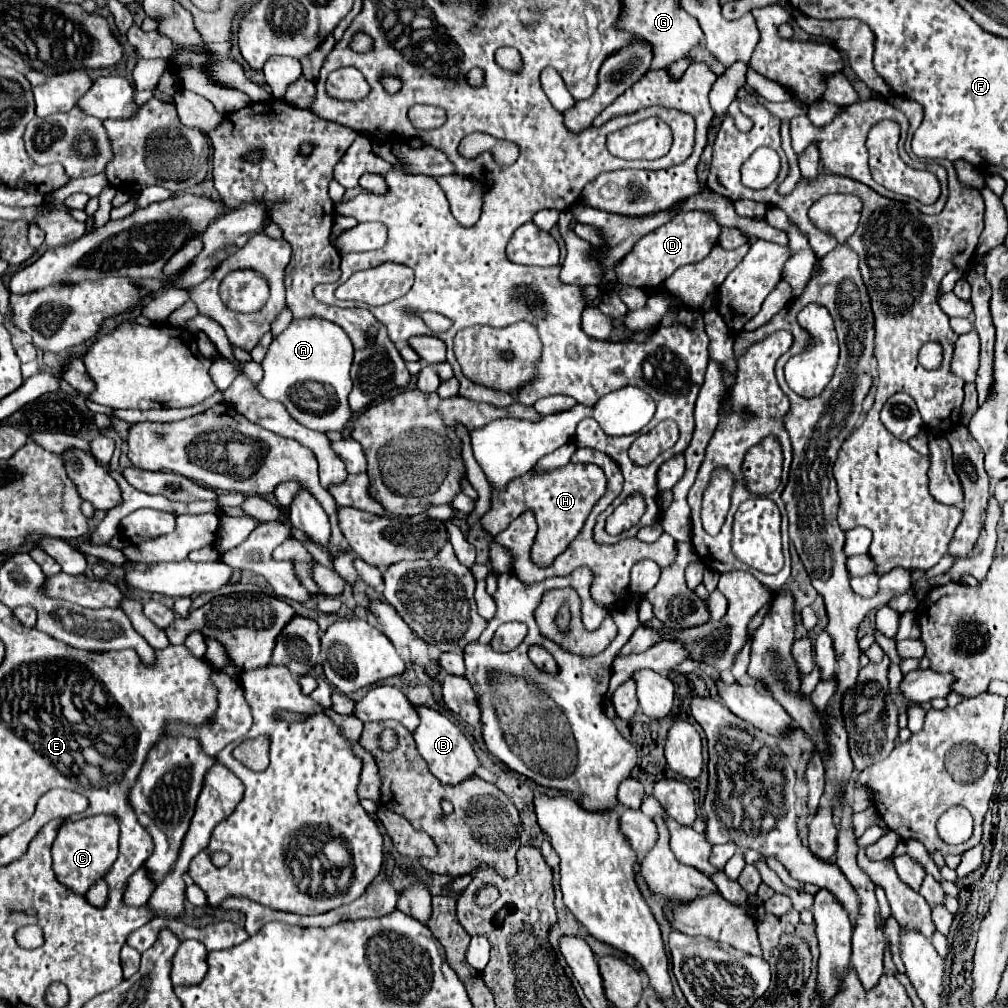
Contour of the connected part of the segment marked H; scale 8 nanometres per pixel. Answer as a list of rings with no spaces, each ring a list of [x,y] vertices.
[[[567,463],[565,467],[545,473],[529,471],[519,479],[513,479],[505,489],[491,487],[491,509],[481,517],[481,527],[487,535],[495,537],[497,533],[505,531],[505,527],[521,513],[533,511],[538,531],[531,548],[531,558],[538,566],[547,567],[579,535],[587,515],[591,513],[591,507],[599,501],[599,495],[603,495],[605,487],[607,479],[603,471],[599,471],[599,467],[595,465]]]

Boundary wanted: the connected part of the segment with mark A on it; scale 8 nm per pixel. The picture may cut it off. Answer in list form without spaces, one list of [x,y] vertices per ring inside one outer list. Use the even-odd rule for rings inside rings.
[[[303,317],[303,319],[293,319],[291,325],[279,333],[269,349],[267,355],[263,359],[263,371],[265,377],[263,381],[257,385],[257,391],[271,399],[271,401],[279,401],[285,405],[285,409],[289,411],[289,415],[303,423],[305,427],[311,427],[315,431],[341,431],[347,421],[351,419],[351,409],[347,403],[347,395],[351,393],[353,381],[351,381],[351,363],[353,363],[353,343],[349,339],[349,335],[335,323],[321,319],[321,317]],[[307,385],[331,385],[331,395],[327,393],[313,393],[317,401],[323,401],[329,405],[327,411],[315,411],[311,401],[305,401],[299,397],[297,389],[303,387],[307,389]]]

